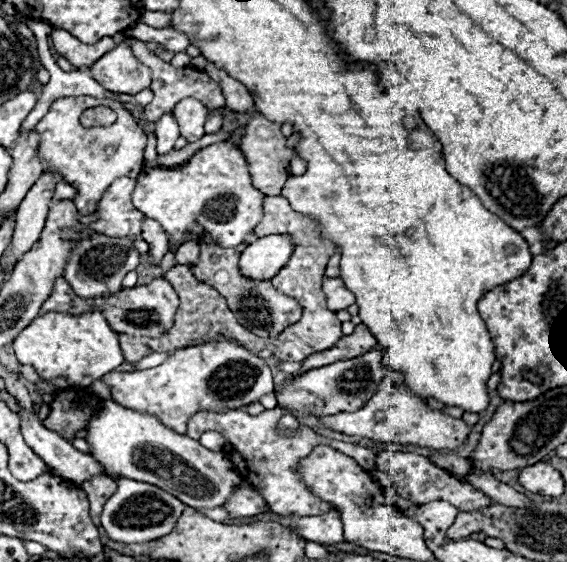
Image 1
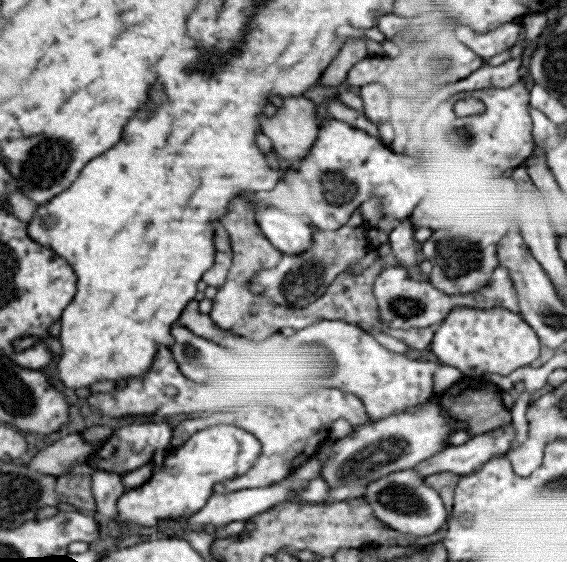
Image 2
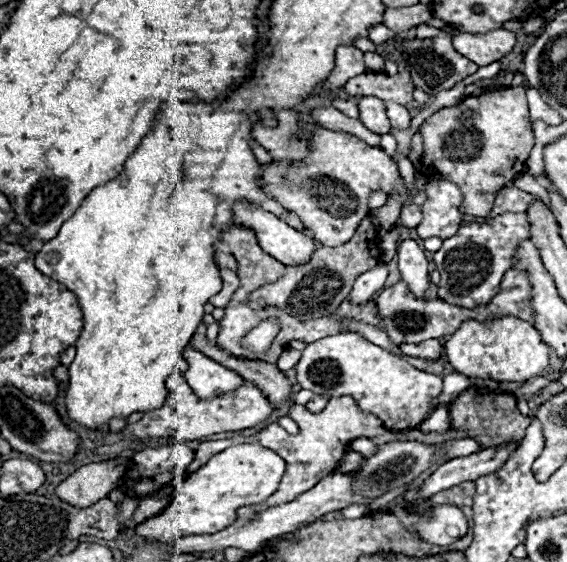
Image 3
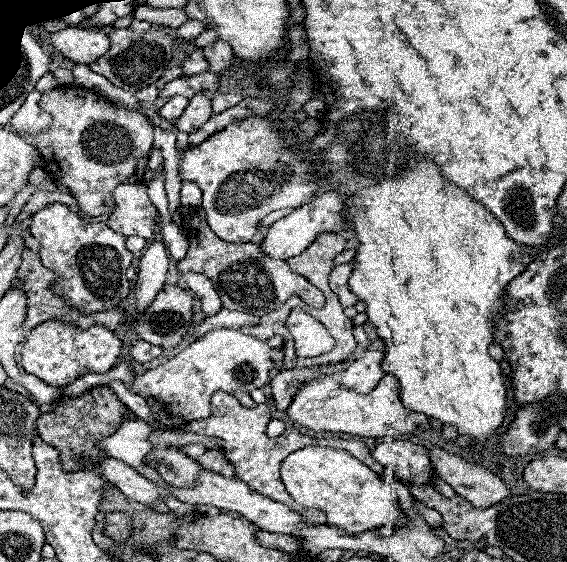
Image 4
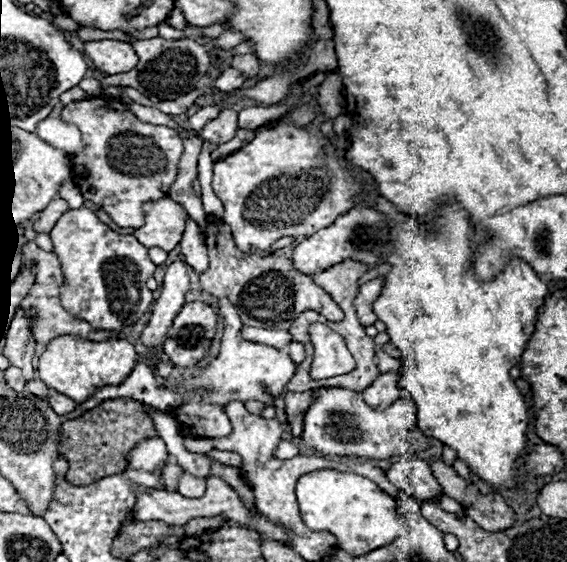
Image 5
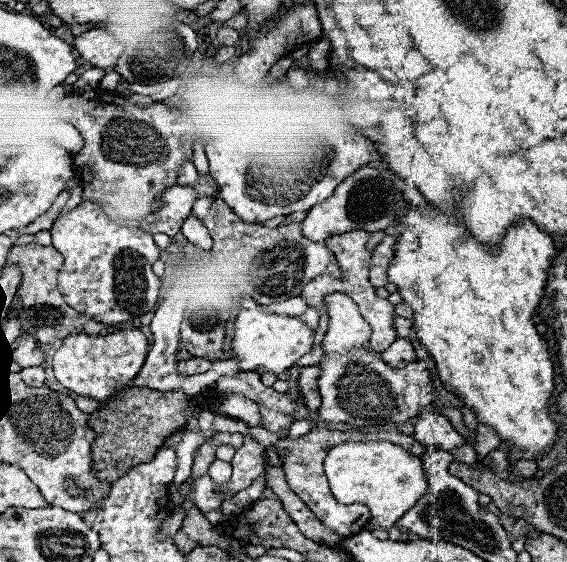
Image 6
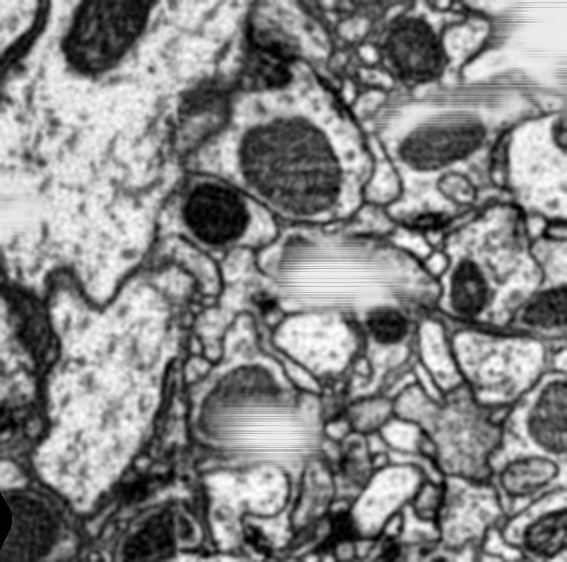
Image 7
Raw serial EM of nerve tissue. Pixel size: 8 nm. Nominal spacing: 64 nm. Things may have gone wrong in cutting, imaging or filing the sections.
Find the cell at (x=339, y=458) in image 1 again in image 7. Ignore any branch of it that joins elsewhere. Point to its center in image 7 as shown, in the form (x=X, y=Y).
(x=262, y=490)

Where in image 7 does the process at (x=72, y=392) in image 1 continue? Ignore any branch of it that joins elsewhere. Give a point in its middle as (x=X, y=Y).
(x=462, y=432)

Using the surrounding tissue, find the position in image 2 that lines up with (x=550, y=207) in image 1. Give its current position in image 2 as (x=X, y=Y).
(x=12, y=174)

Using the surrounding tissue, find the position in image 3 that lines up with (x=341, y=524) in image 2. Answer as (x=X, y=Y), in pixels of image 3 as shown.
(x=364, y=539)

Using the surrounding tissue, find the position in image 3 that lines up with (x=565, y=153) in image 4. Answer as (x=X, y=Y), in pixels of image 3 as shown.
(x=1, y=153)

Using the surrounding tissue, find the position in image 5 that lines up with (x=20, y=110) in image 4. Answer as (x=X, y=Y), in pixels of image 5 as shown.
(x=47, y=119)

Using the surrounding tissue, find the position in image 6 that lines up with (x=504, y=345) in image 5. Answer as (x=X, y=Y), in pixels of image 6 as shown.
(x=515, y=295)

